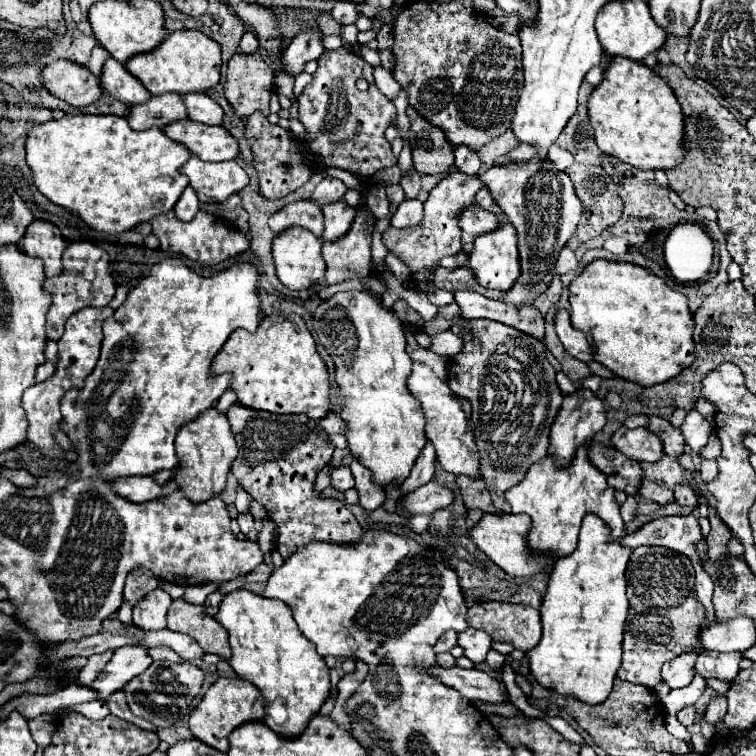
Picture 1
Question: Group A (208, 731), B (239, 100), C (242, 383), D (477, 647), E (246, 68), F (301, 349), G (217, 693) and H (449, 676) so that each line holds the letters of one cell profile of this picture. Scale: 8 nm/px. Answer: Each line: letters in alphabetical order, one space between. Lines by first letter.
A G
B E
C F
D
H

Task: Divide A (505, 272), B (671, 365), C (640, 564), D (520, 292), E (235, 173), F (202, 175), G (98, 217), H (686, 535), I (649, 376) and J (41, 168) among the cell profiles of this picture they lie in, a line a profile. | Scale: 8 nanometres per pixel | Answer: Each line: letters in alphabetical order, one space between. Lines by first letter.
A
B I
C
D
E F
G J
H

